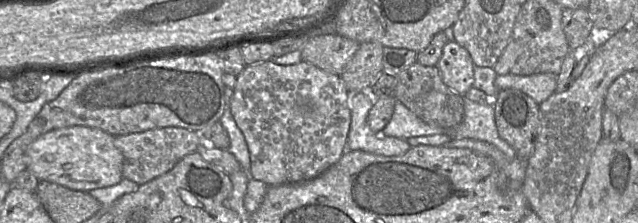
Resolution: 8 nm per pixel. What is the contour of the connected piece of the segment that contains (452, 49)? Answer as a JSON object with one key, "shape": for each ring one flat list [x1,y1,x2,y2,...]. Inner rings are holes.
{"shape":[[455,40,448,41,437,64,443,82,456,93,465,93,474,87,474,63,470,53]]}

